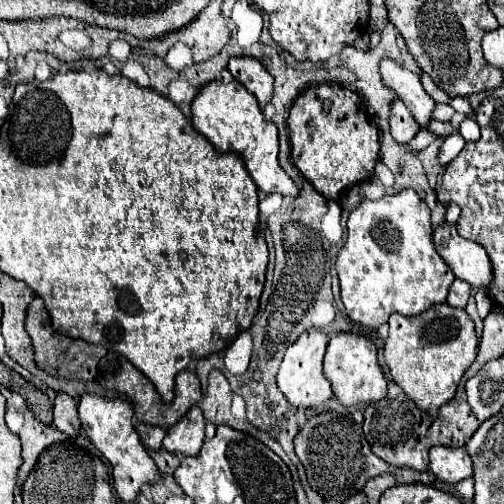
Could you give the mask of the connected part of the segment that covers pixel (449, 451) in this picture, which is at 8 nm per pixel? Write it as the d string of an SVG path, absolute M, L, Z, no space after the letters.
M435 445L429 449L429 459L429 469L439 481L455 485L473 475L473 461L465 447Z

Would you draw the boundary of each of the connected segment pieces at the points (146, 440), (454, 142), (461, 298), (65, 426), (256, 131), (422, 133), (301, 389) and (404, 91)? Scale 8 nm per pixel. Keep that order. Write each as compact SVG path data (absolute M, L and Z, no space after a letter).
M135 423L135 429L141 437L141 443L147 449L159 449L161 447L161 439L165 437L163 427L153 427L153 425L147 425L147 423Z
M453 133L453 135L446 137L441 147L439 147L439 155L437 155L439 165L445 167L447 163L451 163L459 155L465 143L465 140L459 133Z
M455 279L455 281L453 281L453 285L451 285L451 289L449 289L447 303L449 303L449 305L453 305L453 307L463 309L463 307L467 305L469 293L471 293L469 283L465 283L465 281L461 281L461 279Z
M57 393L53 401L53 425L69 437L75 437L81 429L77 417L77 403L67 393Z
M235 79L231 83L211 81L203 85L191 105L191 113L193 113L193 127L201 135L205 135L217 151L241 155L247 173L251 175L251 179L261 191L297 197L299 187L279 167L277 161L277 153L279 153L277 127L275 123L267 123L263 119L257 99L239 81Z
M419 129L419 133L415 135L415 139L409 143L409 147L411 147L413 151L421 151L421 149L425 149L427 145L431 145L435 139L437 139L435 133L431 133L431 131L427 131L427 129Z
M311 329L311 331L303 331L299 339L287 347L281 367L277 371L277 385L281 393L287 397L287 401L293 403L295 407L303 407L303 409L315 407L333 397L331 383L323 375L323 355L325 355L327 343L329 343L329 337L325 333Z
M385 59L385 63L381 63L381 77L383 83L389 85L397 93L397 97L409 107L415 121L421 127L427 127L433 119L435 101L425 93L419 77L413 71L407 71L405 67L393 63L391 59Z

